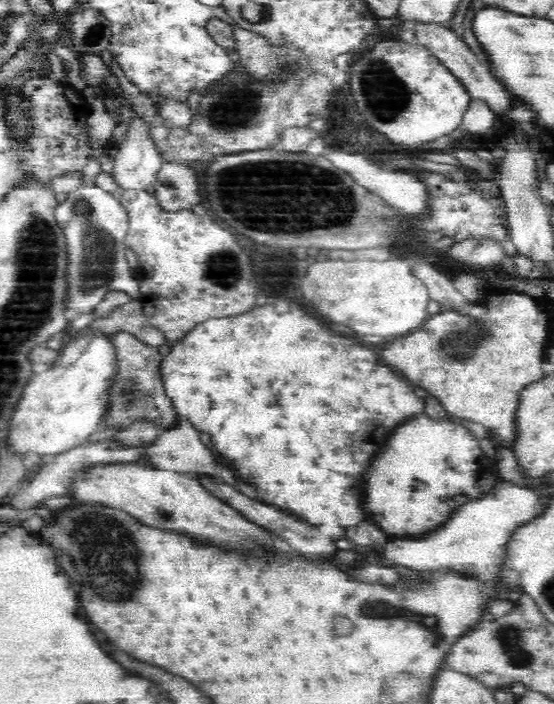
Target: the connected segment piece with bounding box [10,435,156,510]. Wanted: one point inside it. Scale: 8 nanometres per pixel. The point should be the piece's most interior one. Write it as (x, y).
(51, 480)

